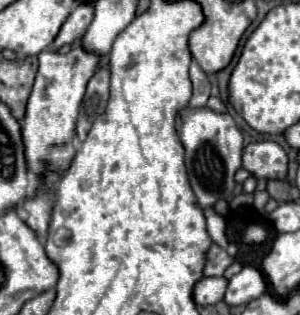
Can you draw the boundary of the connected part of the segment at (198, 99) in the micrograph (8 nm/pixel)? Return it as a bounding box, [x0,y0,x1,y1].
[190,58,210,108]

